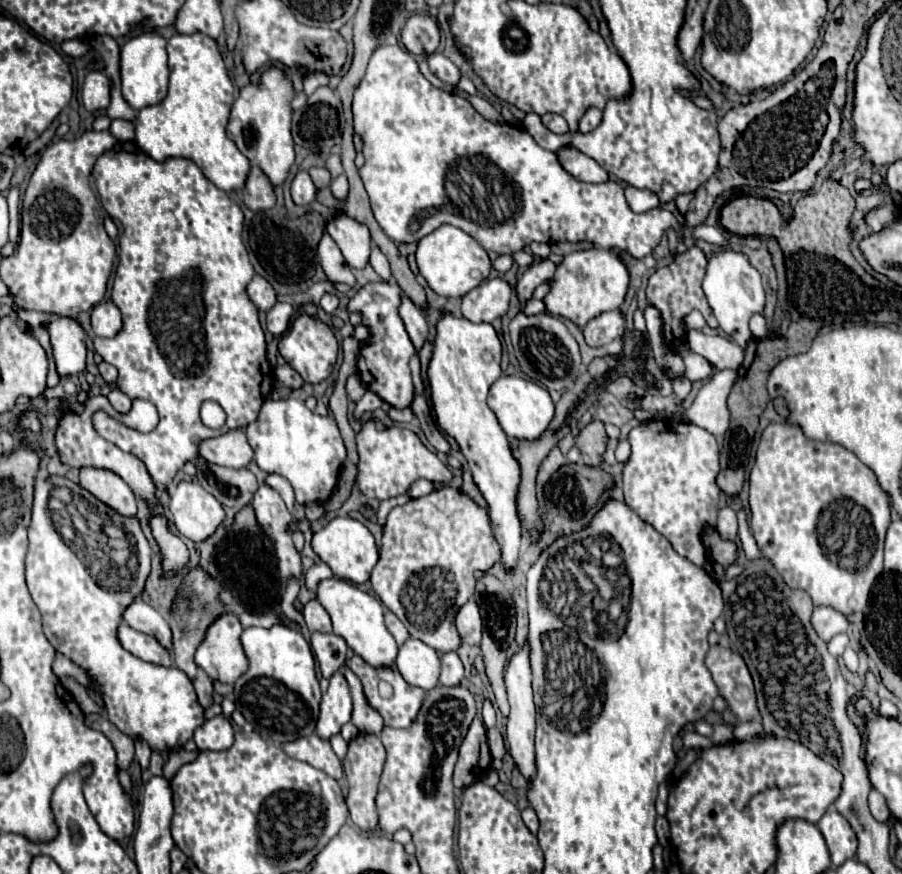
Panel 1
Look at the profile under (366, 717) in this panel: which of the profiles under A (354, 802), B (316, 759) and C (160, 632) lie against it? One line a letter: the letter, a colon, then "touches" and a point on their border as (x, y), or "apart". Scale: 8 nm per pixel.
A: touches (369, 733)
B: apart
C: apart

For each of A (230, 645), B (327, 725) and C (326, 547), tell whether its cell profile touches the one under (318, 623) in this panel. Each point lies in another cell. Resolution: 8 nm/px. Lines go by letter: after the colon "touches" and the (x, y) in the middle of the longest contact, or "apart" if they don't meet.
A: apart
B: apart
C: apart

